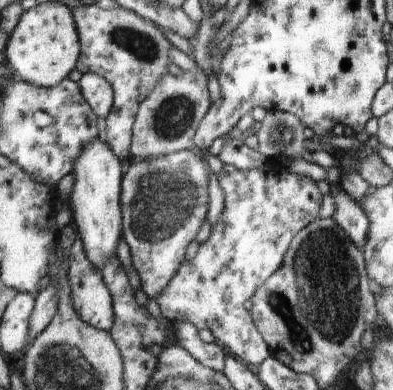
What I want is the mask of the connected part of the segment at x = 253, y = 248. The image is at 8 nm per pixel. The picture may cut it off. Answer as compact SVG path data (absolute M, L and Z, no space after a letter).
M266 158L257 169L235 169L217 174L224 195L224 208L220 218L211 226L209 238L200 244L193 260L184 260L168 281L166 288L156 299L163 320L187 320L198 330L208 328L216 343L228 348L230 355L246 365L258 366L267 356L271 356L266 341L260 336L244 302L254 291L280 268L291 240L301 228L309 225L318 215L323 194L308 177L290 173L286 166L276 159Z

